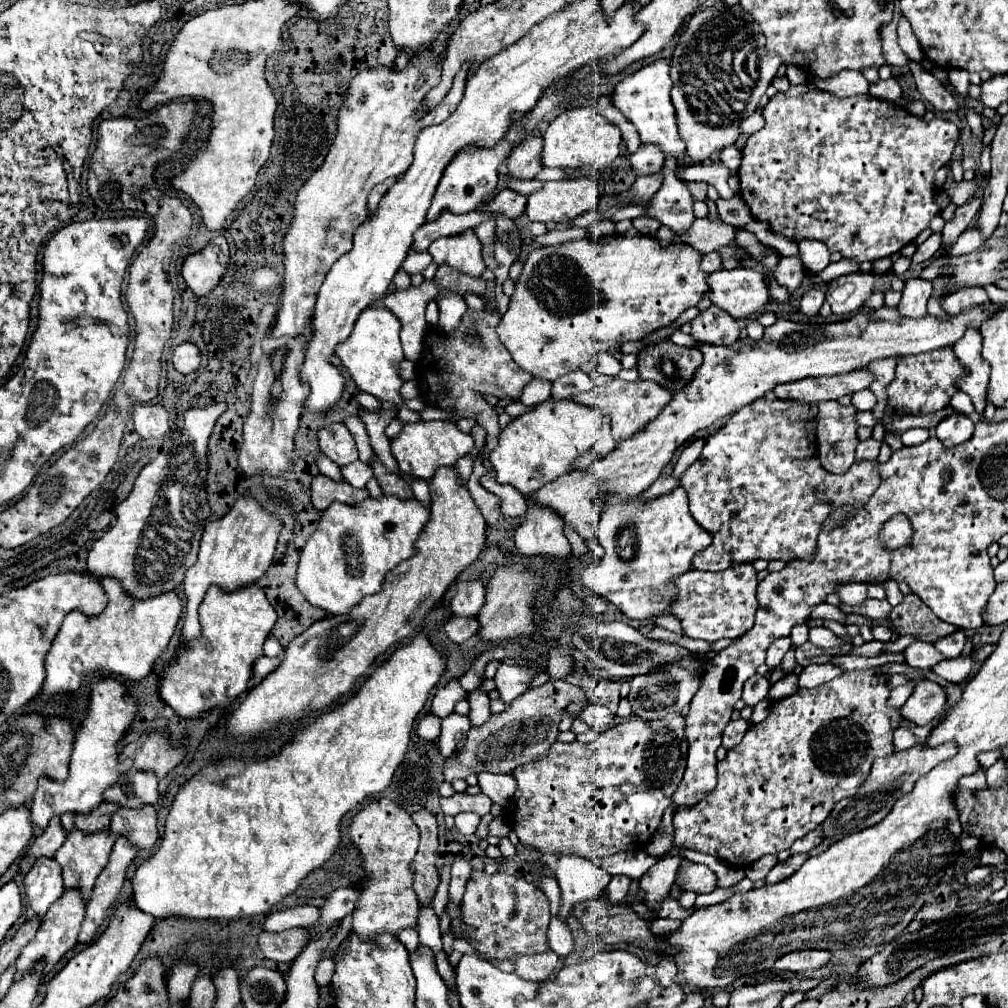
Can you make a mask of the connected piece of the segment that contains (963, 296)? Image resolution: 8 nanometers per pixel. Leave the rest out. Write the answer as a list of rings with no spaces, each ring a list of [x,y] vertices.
[[[960,288],[942,300],[942,306],[946,306],[946,312],[952,316],[956,316],[956,314],[960,314],[972,306],[988,308],[990,304],[992,302],[990,302],[984,288]]]

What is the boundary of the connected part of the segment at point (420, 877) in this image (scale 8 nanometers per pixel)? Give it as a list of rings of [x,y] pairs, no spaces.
[[[418,810],[412,814],[414,824],[420,830],[420,846],[414,858],[414,890],[420,905],[432,902],[440,876],[436,872],[438,856],[438,826],[434,814],[428,810]]]

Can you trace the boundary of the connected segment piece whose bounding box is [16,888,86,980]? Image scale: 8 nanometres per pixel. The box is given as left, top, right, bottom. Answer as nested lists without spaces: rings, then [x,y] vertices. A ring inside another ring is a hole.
[[[66,888],[66,890],[64,890],[62,898],[58,898],[58,902],[54,902],[54,904],[50,906],[50,910],[46,912],[46,916],[44,916],[44,920],[42,920],[42,924],[40,924],[40,928],[38,928],[34,940],[32,940],[28,946],[24,946],[26,950],[22,950],[20,958],[16,960],[16,966],[18,966],[16,980],[22,978],[22,974],[24,974],[36,960],[44,960],[44,962],[46,962],[46,970],[44,970],[44,978],[46,978],[48,972],[56,966],[56,962],[58,962],[68,950],[72,950],[72,948],[76,946],[76,942],[78,942],[78,932],[80,932],[80,924],[82,924],[82,920],[84,920],[84,906],[86,906],[86,902],[84,902],[80,890],[76,890],[76,888]]]

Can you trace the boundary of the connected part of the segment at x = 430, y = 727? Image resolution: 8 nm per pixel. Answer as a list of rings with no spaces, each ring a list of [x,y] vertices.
[[[428,714],[420,720],[416,734],[428,742],[434,742],[438,738],[438,718],[434,714]]]

